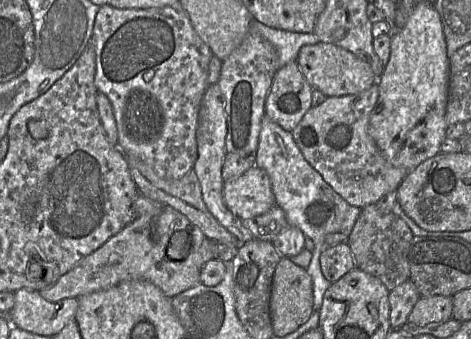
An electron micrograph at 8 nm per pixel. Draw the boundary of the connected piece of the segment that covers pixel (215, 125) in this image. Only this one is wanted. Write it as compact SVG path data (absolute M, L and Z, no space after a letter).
M216 83L208 86L198 113L196 129L197 159L193 170L199 179L202 198L207 209L222 226L237 238L240 244L246 243L254 238L251 232L242 225L241 219L226 207L223 200L224 180L222 177L222 166L225 155L227 154L225 143L226 134L225 98Z

